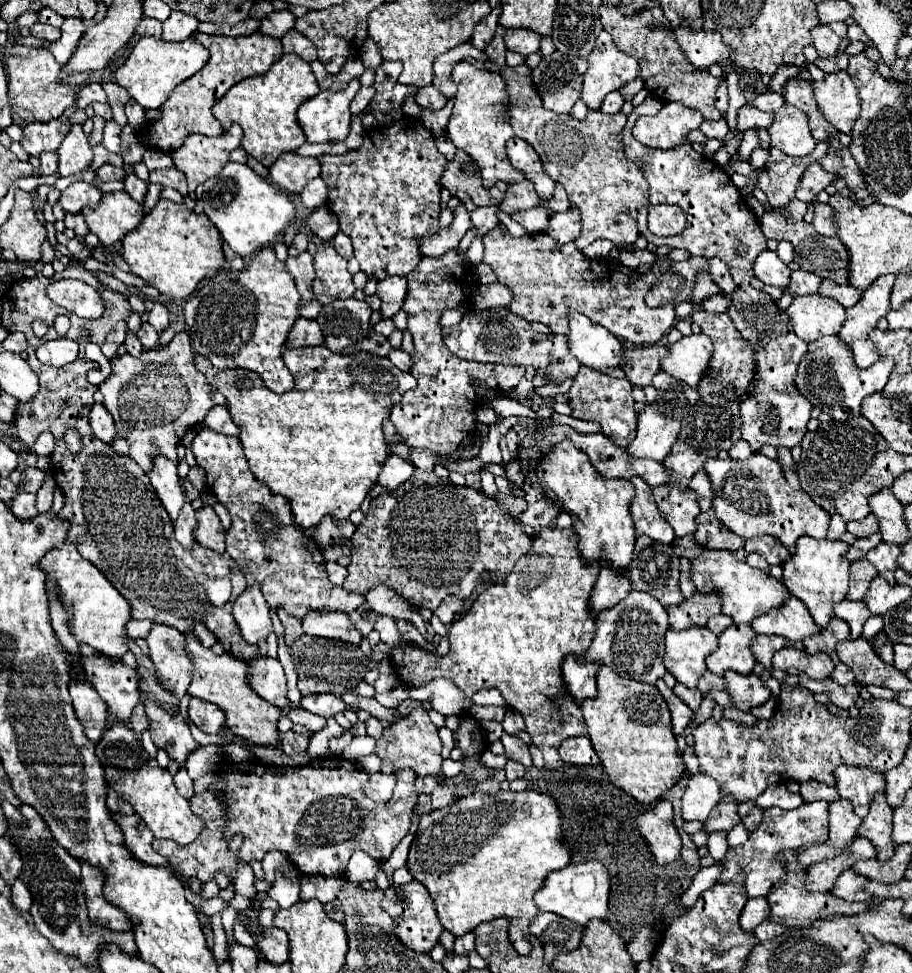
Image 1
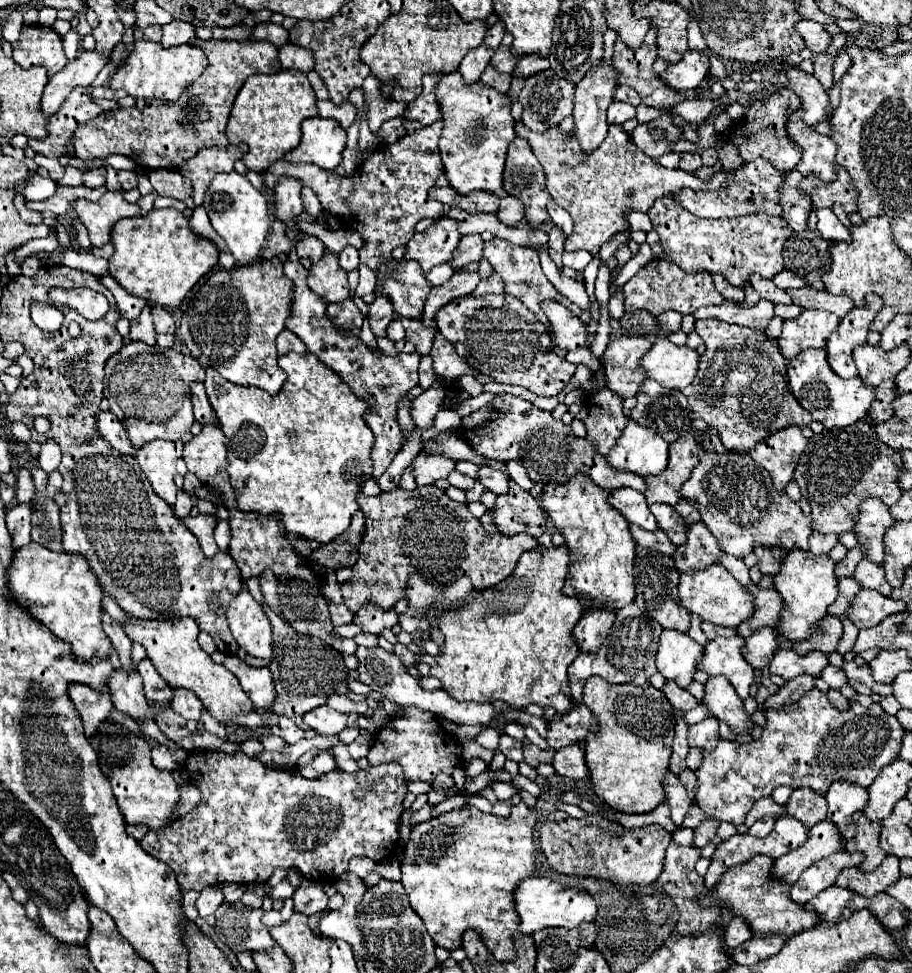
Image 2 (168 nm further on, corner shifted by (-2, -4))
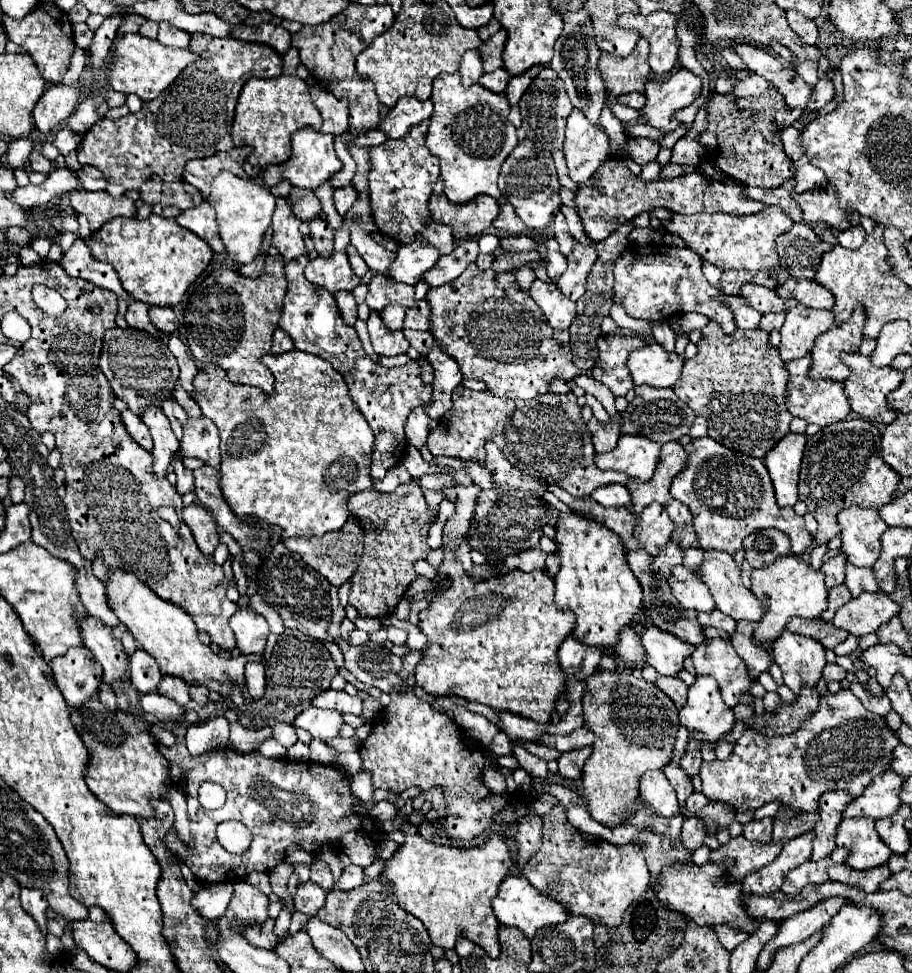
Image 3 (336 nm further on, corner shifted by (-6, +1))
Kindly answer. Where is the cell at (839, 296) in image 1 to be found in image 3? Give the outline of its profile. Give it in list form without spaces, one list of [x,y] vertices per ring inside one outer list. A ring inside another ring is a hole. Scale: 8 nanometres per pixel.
[[[788,280],[785,284],[780,286],[780,288],[777,288],[777,292],[784,298],[796,298],[800,304],[804,304],[804,306],[808,306],[808,308],[832,310],[834,304],[836,304],[836,300],[832,298],[832,292],[826,290],[824,286],[812,282],[812,280],[796,280],[796,283],[794,280]],[[789,286],[791,286],[792,291],[787,291]]]

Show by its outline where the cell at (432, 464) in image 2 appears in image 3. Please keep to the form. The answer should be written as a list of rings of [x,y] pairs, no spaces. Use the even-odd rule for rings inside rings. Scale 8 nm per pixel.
[[[458,386],[452,394],[452,402],[454,406],[443,416],[438,432],[434,430],[428,436],[428,450],[432,454],[452,454],[464,460],[478,460],[478,452],[484,450],[484,442],[492,440],[522,472],[542,482],[546,480],[548,484],[558,484],[576,498],[590,496],[592,490],[612,482],[622,486],[628,482],[628,476],[620,472],[604,472],[594,466],[596,452],[592,446],[592,436],[580,416],[580,408],[572,392],[566,396],[546,392],[524,402],[496,398],[488,392],[474,392]]]

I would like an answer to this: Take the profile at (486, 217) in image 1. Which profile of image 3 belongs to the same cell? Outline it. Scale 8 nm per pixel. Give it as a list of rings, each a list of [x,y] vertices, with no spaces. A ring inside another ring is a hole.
[[[464,238],[464,240],[460,240],[456,244],[456,248],[450,254],[442,256],[438,260],[438,264],[432,270],[428,270],[422,278],[432,288],[442,286],[442,284],[448,284],[454,278],[458,278],[466,270],[466,266],[470,266],[478,258],[478,254],[480,254],[478,242],[474,238]]]

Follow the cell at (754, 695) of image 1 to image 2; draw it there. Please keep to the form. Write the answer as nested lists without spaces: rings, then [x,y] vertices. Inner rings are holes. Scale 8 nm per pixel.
[[[710,677],[704,683],[702,705],[706,705],[712,717],[728,723],[728,727],[738,735],[744,735],[754,727],[750,723],[750,715],[746,715],[742,707],[740,697],[736,695],[734,687],[724,677]]]

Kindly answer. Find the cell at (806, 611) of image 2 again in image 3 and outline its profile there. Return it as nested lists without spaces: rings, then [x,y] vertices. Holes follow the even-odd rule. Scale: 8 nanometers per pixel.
[[[796,554],[780,556],[770,566],[754,570],[752,590],[756,596],[764,596],[764,594],[770,596],[768,610],[764,618],[758,622],[758,628],[754,630],[754,638],[758,642],[776,640],[792,616],[818,618],[826,610],[826,604],[828,604],[828,588],[824,582],[824,574],[820,574],[820,570],[812,568],[802,556],[796,556]]]

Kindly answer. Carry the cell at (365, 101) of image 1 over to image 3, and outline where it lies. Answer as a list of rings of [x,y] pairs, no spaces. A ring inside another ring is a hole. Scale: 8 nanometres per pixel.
[[[314,86],[310,88],[310,96],[316,104],[316,108],[320,110],[322,114],[322,128],[320,132],[326,132],[326,134],[344,134],[348,128],[350,128],[350,122],[348,122],[348,100],[340,100],[340,98],[334,98],[334,94],[328,94],[328,90],[320,88],[320,86]]]

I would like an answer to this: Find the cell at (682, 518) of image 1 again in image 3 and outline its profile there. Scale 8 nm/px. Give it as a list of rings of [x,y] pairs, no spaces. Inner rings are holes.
[[[652,504],[644,508],[644,512],[640,514],[640,522],[642,524],[636,530],[636,534],[644,544],[644,550],[652,556],[660,554],[660,550],[672,538],[672,520],[668,518],[668,512],[660,504]]]

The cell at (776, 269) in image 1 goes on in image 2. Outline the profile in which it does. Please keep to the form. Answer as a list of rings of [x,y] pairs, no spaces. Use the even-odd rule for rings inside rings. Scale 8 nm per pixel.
[[[752,275],[748,281],[750,281],[750,285],[754,287],[754,291],[758,291],[758,295],[760,295],[762,299],[772,301],[774,305],[778,305],[778,303],[784,303],[784,305],[792,303],[792,301],[790,301],[790,295],[786,295],[786,291],[778,289],[770,279],[762,279],[760,275]]]

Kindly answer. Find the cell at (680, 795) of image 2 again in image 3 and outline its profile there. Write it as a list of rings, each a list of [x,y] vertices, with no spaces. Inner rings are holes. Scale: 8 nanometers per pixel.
[[[648,770],[640,780],[640,798],[662,816],[676,816],[680,812],[678,798],[662,770]]]

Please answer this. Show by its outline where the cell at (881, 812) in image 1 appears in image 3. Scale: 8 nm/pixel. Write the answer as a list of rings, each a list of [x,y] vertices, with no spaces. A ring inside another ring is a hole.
[[[844,818],[842,824],[838,826],[838,834],[836,834],[836,844],[844,846],[850,850],[850,856],[846,860],[846,864],[854,870],[868,870],[868,868],[876,868],[888,862],[888,858],[892,856],[892,852],[888,850],[888,846],[884,842],[880,842],[880,836],[876,834],[874,828],[876,820],[874,818]]]

